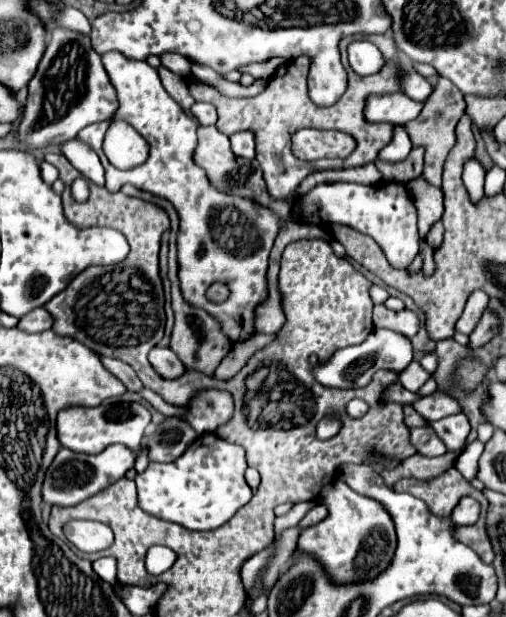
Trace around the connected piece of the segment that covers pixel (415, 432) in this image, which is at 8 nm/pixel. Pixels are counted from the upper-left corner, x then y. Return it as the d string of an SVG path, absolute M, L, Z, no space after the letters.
M411 427L409 431L411 431L411 445L417 449L417 453L425 457L435 457L445 453L441 439L431 427Z

